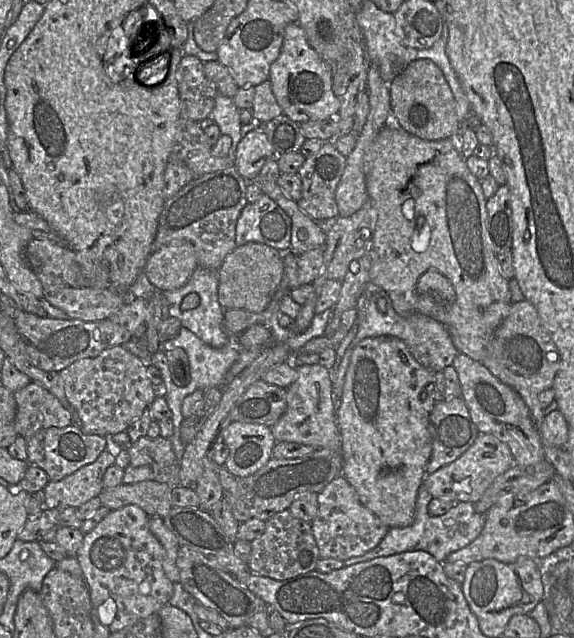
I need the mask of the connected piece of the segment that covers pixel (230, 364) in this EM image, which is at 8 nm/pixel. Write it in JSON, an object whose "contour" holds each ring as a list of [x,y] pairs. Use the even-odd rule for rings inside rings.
{"contour":[[[181,327],[179,332],[172,338],[165,341],[162,344],[160,351],[155,353],[151,353],[148,351],[146,346],[142,341],[137,339],[132,339],[129,342],[122,344],[124,348],[135,356],[139,357],[143,360],[147,366],[155,366],[161,371],[158,367],[158,361],[161,361],[163,364],[168,365],[169,374],[171,376],[171,380],[167,380],[167,383],[162,383],[161,388],[156,388],[158,390],[158,394],[164,396],[166,399],[167,405],[172,412],[172,422],[173,422],[173,433],[169,438],[172,444],[172,448],[176,458],[181,462],[186,445],[183,444],[180,437],[180,426],[184,419],[182,415],[182,403],[183,400],[190,394],[192,394],[196,390],[206,391],[209,388],[219,387],[223,388],[223,386],[232,378],[235,378],[239,374],[241,374],[253,361],[255,361],[260,353],[265,348],[249,348],[249,349],[240,349],[240,346],[237,342],[230,342],[221,348],[213,348],[208,344],[204,343],[201,339],[199,339],[194,333],[188,330],[185,327]],[[176,348],[183,349],[188,357],[188,378],[187,372],[184,366],[179,365],[179,369],[174,370],[174,376],[176,380],[181,383],[181,385],[176,385],[174,379],[171,374],[171,369],[169,366],[169,361],[167,358],[167,352],[172,351]]]}

